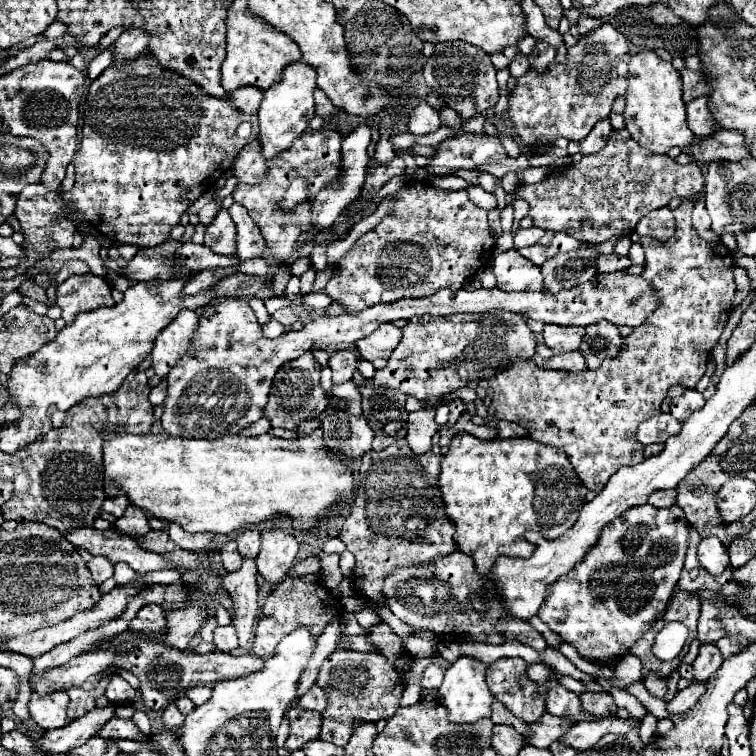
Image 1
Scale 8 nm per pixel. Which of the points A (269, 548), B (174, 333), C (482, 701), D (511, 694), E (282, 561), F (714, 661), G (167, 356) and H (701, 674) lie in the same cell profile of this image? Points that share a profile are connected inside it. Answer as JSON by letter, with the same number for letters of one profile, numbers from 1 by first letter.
{"A":1,"B":2,"C":3,"D":4,"E":1,"F":5,"G":2,"H":5}

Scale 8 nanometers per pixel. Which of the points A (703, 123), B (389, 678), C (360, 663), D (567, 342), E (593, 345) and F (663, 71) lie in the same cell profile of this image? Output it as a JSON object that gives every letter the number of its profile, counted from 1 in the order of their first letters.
{"A":1,"B":2,"C":2,"D":3,"E":4,"F":5}

